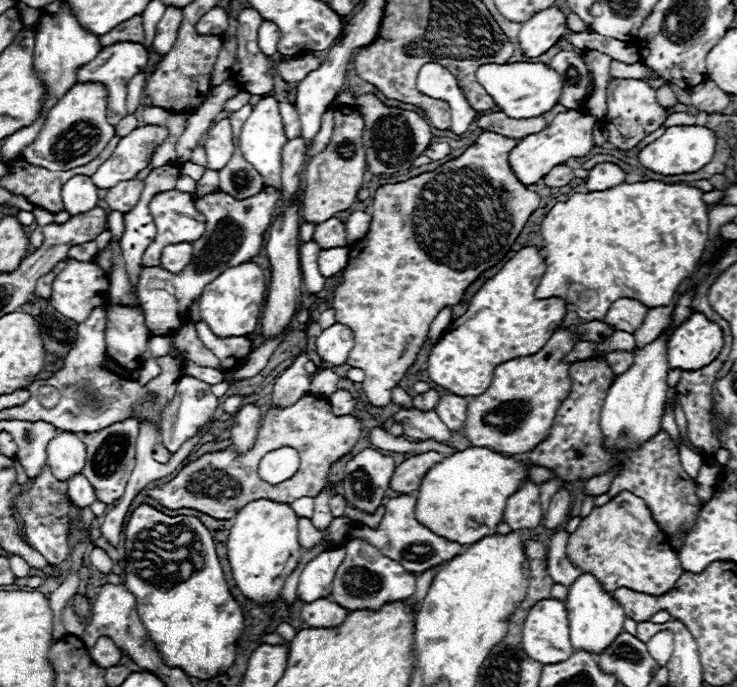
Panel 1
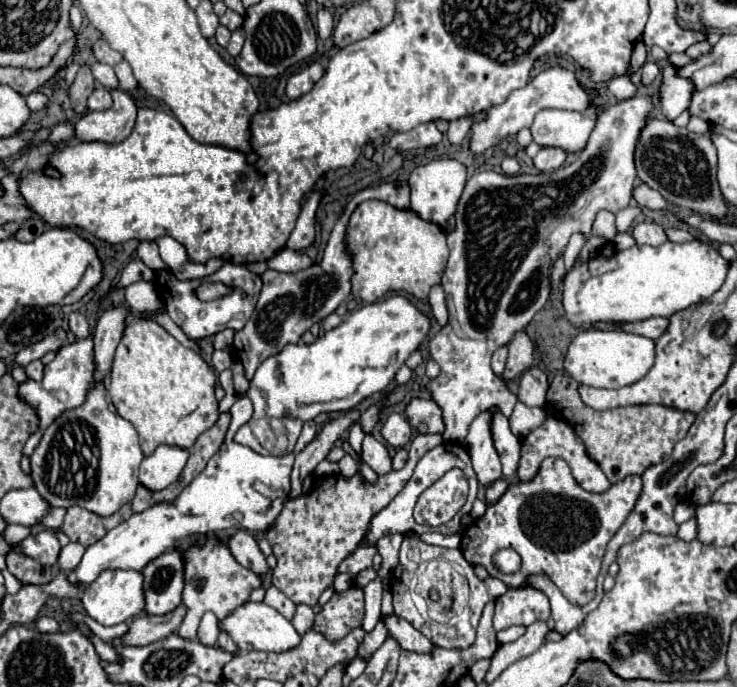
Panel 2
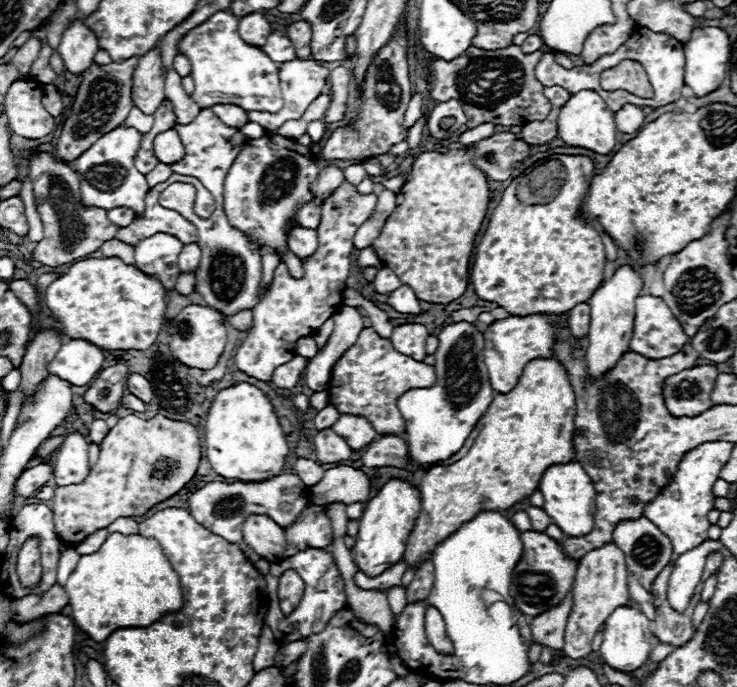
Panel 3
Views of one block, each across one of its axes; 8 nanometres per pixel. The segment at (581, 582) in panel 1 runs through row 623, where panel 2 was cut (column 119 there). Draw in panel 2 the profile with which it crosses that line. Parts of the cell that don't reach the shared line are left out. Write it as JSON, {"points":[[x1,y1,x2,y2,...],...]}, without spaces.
{"points":[[104,570,92,584,86,586,82,594,82,606,88,616,104,626,114,626,120,622,128,622,134,616,140,616,146,608,144,574,136,570]]}

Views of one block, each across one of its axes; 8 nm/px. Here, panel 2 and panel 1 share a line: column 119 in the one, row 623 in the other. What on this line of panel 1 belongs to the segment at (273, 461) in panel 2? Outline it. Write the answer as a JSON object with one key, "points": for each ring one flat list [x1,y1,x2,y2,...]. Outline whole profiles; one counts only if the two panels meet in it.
{"points":[[540,600,530,610,522,630,522,648,540,664,556,664,572,656,568,612,560,600]]}

